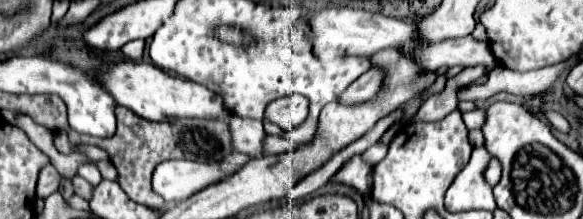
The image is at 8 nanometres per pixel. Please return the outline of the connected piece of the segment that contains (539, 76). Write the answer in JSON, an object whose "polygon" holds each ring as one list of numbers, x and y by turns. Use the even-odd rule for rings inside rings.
{"polygon":[[555,64,541,70,517,72,498,66,489,75,487,84,475,84,471,88,459,90,459,100,485,100,498,92,513,92,513,94,537,94,547,90,563,72,567,64],[503,76,503,80,501,80]]}

